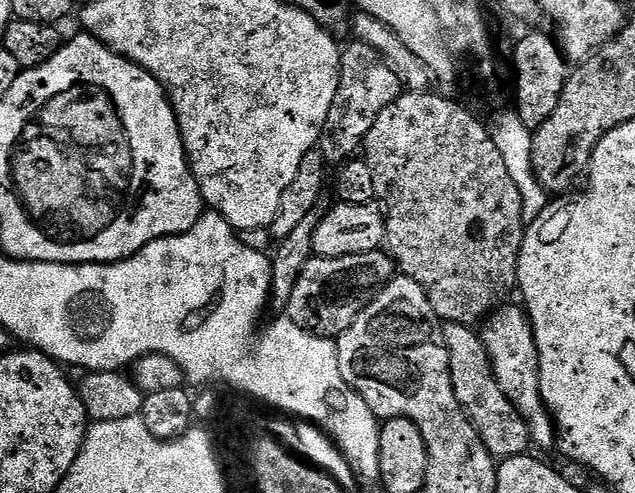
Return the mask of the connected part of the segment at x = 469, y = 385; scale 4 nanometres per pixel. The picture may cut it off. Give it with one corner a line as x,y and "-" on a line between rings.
444,324
445,347
449,351
449,371
453,379
453,391
457,395
457,403
465,411
465,415
473,423
481,443
496,459
522,457
528,452
531,444
525,419
514,409
513,403
501,391
490,356
483,345
483,338
469,325

